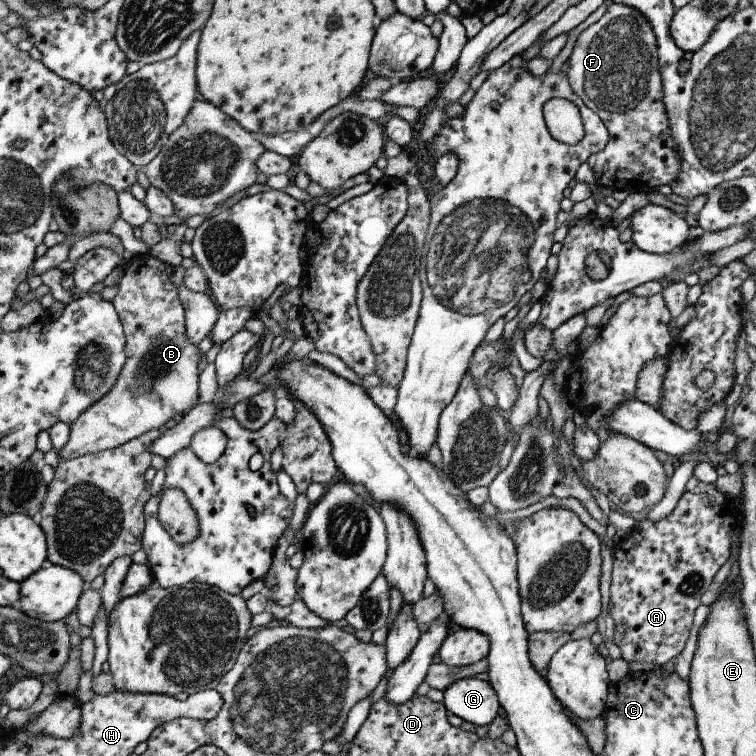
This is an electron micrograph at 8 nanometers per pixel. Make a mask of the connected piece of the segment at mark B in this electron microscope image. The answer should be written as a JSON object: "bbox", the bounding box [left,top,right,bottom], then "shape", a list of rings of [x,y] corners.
{"bbox":[57,252,202,461],"shape":[[[147,252],[131,258],[124,269],[124,275],[117,284],[118,292],[113,299],[113,305],[119,314],[125,334],[126,362],[110,392],[70,425],[69,439],[57,451],[60,461],[96,454],[123,445],[149,430],[172,423],[174,416],[184,416],[184,412],[194,408],[194,404],[199,400],[198,361],[202,355],[198,345],[192,345],[185,335],[185,308],[178,299],[177,288],[170,281],[173,267]]]}

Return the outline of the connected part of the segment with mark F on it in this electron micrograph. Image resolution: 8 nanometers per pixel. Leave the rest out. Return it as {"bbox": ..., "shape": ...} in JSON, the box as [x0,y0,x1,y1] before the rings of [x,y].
{"bbox":[567,3,681,192],"shape":[[[612,3],[595,23],[582,31],[568,59],[570,69],[567,77],[572,92],[595,112],[606,125],[609,139],[602,151],[587,158],[598,187],[613,191],[626,189],[628,192],[658,191],[660,186],[669,186],[681,171],[681,162],[670,134],[669,118],[663,101],[663,80],[657,57],[656,37],[648,19],[635,8]]]}

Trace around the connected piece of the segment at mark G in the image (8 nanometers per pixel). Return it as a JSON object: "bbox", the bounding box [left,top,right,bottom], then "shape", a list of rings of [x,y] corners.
{"bbox":[443,677,501,732],"shape":[[[466,677],[443,690],[448,714],[475,724],[483,732],[498,715],[501,704],[497,692],[486,677]]]}

